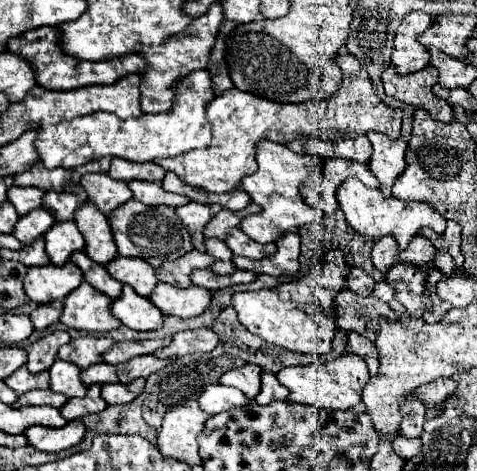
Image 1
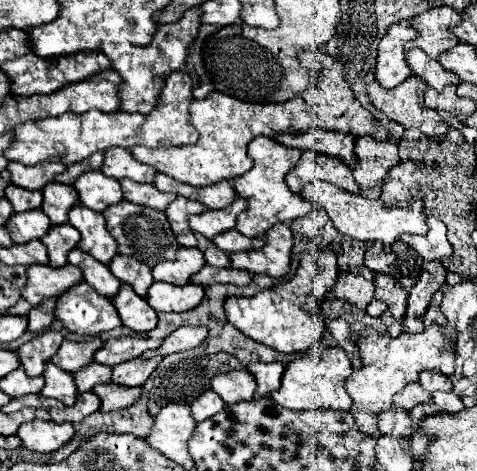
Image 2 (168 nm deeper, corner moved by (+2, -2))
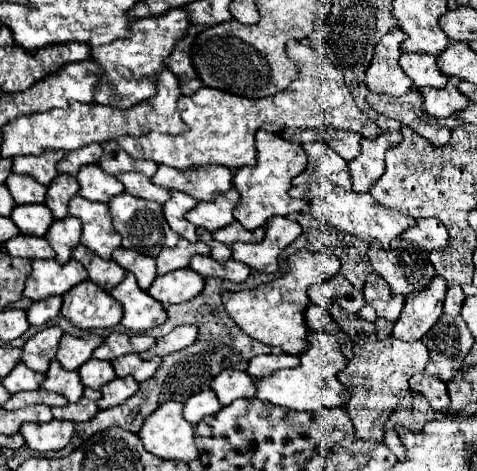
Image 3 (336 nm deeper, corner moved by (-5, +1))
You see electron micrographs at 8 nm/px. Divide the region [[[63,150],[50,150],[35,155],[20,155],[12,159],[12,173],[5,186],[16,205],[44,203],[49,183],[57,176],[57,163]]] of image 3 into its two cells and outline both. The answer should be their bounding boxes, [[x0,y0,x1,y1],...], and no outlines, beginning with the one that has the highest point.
[[12,150,63,186],[4,172,48,205]]

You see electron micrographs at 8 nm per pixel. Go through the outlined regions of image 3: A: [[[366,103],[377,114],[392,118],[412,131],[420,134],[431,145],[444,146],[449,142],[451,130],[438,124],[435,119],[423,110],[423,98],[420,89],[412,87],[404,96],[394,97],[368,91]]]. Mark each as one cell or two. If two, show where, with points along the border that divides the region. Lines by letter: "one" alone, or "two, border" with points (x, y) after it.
A: one

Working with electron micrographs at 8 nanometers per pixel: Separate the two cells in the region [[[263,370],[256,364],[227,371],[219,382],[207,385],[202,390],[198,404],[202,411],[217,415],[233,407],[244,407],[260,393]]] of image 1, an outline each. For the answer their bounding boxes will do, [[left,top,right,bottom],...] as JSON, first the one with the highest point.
[[219,364,263,400],[197,382,249,415]]

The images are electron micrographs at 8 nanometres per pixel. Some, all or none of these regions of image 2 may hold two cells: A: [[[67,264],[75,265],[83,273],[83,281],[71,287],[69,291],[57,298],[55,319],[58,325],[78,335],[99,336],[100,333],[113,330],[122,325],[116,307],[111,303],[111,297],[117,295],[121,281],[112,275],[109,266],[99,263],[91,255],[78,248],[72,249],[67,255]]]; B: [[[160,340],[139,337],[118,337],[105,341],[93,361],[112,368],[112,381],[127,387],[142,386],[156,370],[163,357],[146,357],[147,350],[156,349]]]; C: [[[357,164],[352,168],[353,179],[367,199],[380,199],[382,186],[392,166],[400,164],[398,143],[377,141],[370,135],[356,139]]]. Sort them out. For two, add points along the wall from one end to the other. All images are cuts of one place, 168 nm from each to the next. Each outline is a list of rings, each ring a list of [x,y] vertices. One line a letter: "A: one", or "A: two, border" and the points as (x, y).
A: two, border (83, 281), (99, 294), (110, 298)
B: two, border (143, 356), (125, 360), (112, 368)
C: one

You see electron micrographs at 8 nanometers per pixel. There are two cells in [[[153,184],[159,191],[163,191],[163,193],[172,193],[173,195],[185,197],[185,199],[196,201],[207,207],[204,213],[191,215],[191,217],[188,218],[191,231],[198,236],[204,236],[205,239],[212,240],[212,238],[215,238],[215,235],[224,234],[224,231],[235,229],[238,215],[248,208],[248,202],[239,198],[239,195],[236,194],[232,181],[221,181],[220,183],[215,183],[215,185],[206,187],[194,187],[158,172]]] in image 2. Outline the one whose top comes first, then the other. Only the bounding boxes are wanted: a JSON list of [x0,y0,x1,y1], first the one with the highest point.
[[153,172,239,209],[188,198,248,239]]

